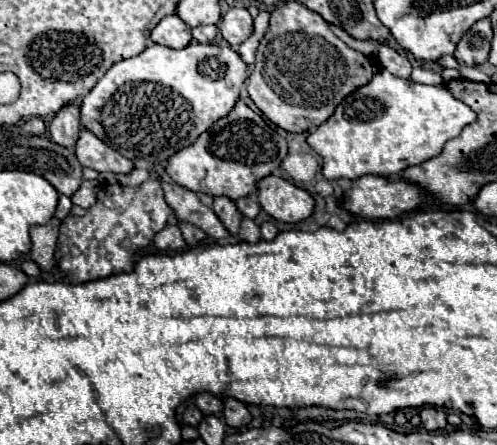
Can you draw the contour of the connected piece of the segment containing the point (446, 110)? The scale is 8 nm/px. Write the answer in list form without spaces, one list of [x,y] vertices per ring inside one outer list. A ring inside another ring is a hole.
[[[380,68],[372,80],[352,94],[348,94],[338,106],[336,112],[320,124],[310,136],[308,144],[324,158],[324,178],[338,180],[338,178],[350,178],[356,180],[364,174],[378,174],[378,176],[398,176],[408,166],[418,166],[430,158],[440,156],[444,144],[452,138],[458,138],[464,126],[476,122],[478,114],[466,106],[462,100],[454,98],[446,84],[418,84],[410,78],[398,78],[390,74],[386,68]]]

